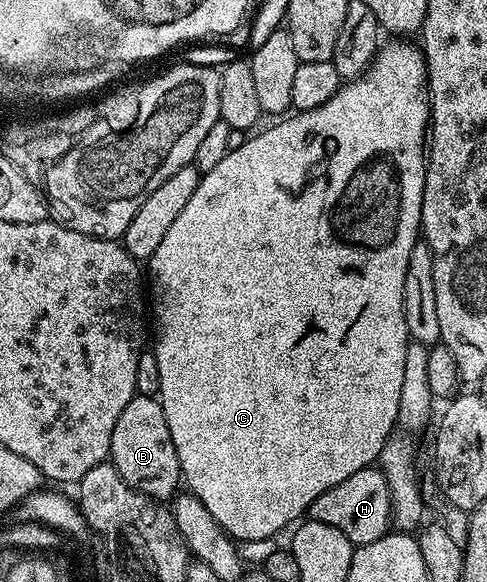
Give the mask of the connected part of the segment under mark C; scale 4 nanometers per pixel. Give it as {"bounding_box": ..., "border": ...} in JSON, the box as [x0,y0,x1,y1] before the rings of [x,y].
{"bounding_box":[146,40,432,543],"border":[[[388,40],[376,51],[376,58],[369,66],[368,71],[358,78],[345,81],[326,100],[326,104],[318,104],[313,110],[301,110],[291,116],[279,119],[277,126],[268,126],[261,134],[253,133],[242,148],[234,148],[228,151],[228,155],[219,162],[210,172],[203,175],[194,188],[194,196],[182,208],[178,220],[170,227],[170,232],[158,244],[158,252],[154,252],[152,258],[147,259],[146,274],[152,277],[152,290],[150,286],[150,310],[156,313],[156,347],[154,353],[158,360],[158,380],[160,381],[160,393],[158,395],[162,404],[162,412],[166,412],[166,424],[170,428],[170,440],[174,440],[174,448],[178,452],[180,472],[187,489],[209,509],[211,516],[218,525],[236,539],[239,543],[248,541],[260,541],[267,538],[276,538],[279,530],[287,531],[297,520],[307,515],[310,504],[322,496],[334,484],[342,484],[349,476],[354,476],[362,468],[373,465],[379,459],[384,445],[392,437],[396,430],[398,420],[398,408],[402,400],[402,372],[406,372],[406,348],[409,344],[408,329],[406,328],[406,312],[404,311],[404,285],[406,284],[406,264],[410,260],[410,252],[418,244],[422,234],[420,213],[422,212],[422,192],[424,191],[424,168],[426,165],[426,139],[430,134],[430,119],[432,109],[428,103],[428,69],[424,63],[424,51],[419,45],[411,46],[408,40]]]}

